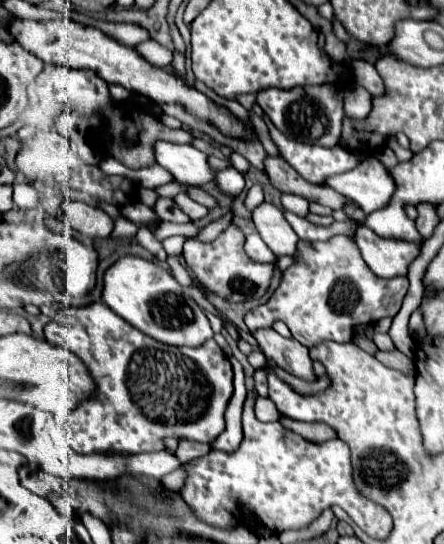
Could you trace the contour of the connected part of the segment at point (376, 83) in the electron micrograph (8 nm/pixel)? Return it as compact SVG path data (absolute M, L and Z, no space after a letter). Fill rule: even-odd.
M353 60L350 70L354 82L364 86L372 96L385 94L386 88L375 67L363 60Z

